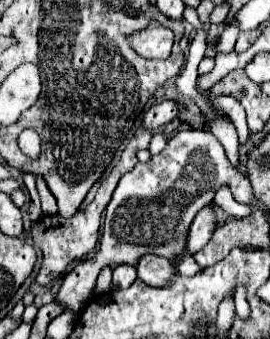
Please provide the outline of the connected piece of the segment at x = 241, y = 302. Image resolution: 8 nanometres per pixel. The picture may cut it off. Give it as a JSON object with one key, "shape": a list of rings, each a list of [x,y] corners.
{"shape":[[[245,287],[236,288],[234,303],[237,315],[242,319],[247,319],[251,311],[247,301],[247,290]]]}

